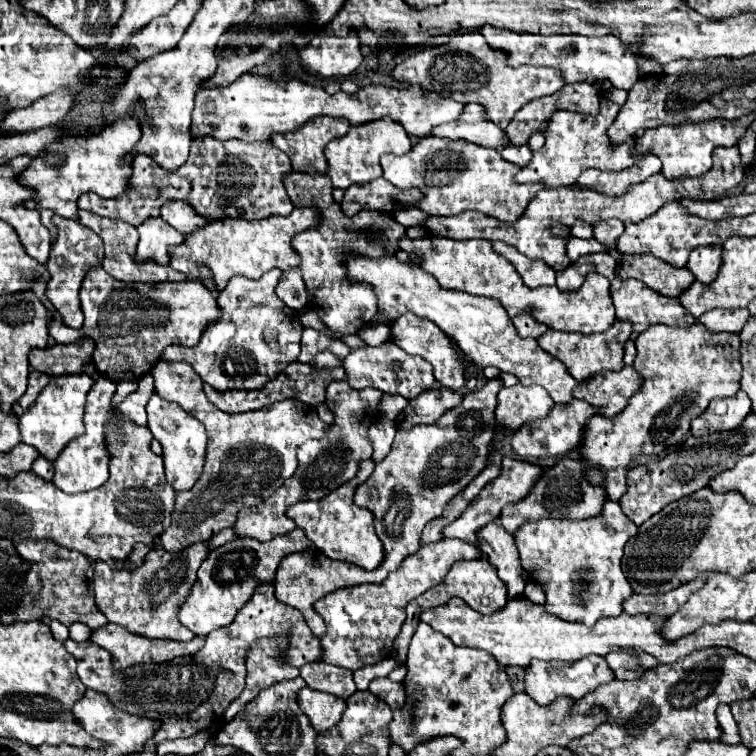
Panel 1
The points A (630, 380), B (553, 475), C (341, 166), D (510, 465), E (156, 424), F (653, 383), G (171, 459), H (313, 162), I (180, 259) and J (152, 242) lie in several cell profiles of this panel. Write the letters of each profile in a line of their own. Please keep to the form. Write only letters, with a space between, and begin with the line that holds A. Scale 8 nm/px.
A
B
C
D
E G
F
H
I
J

